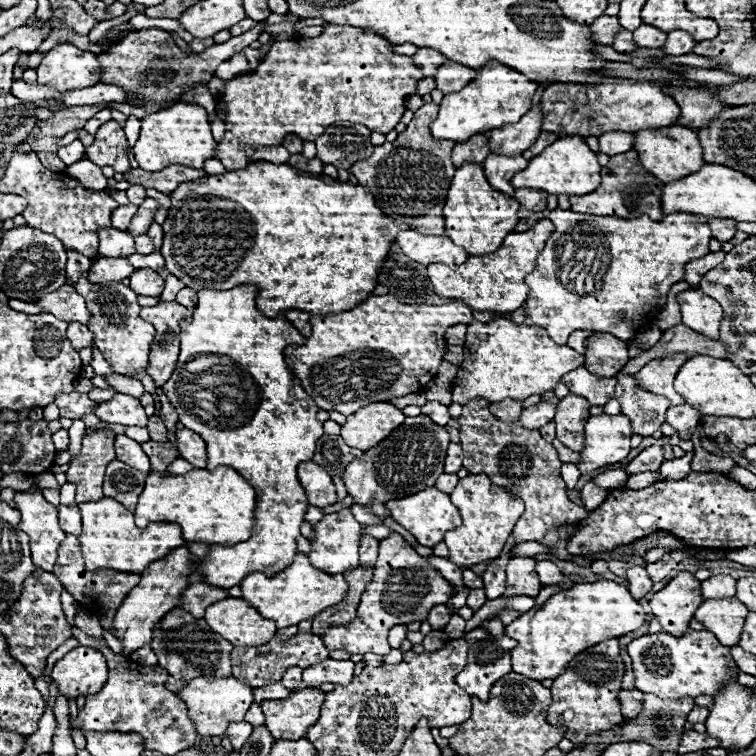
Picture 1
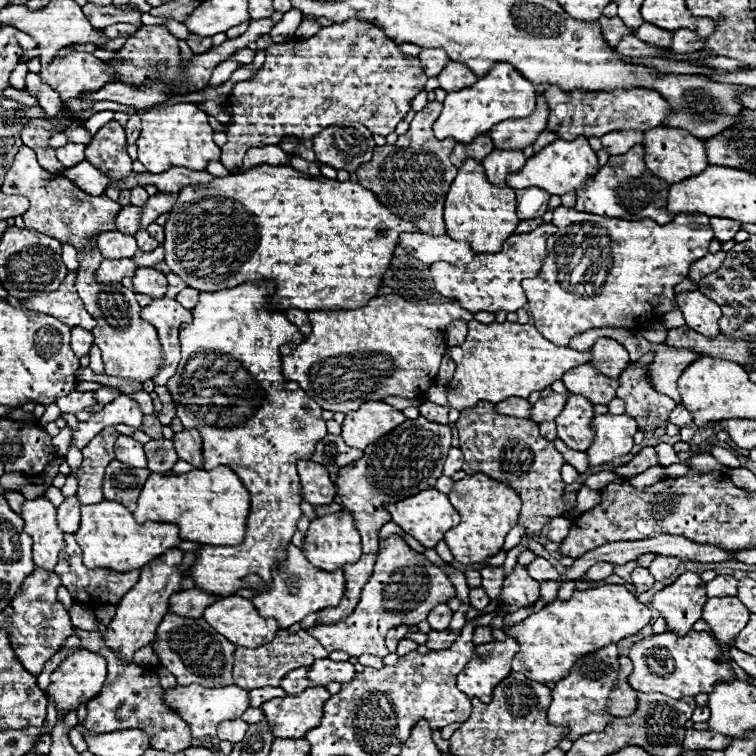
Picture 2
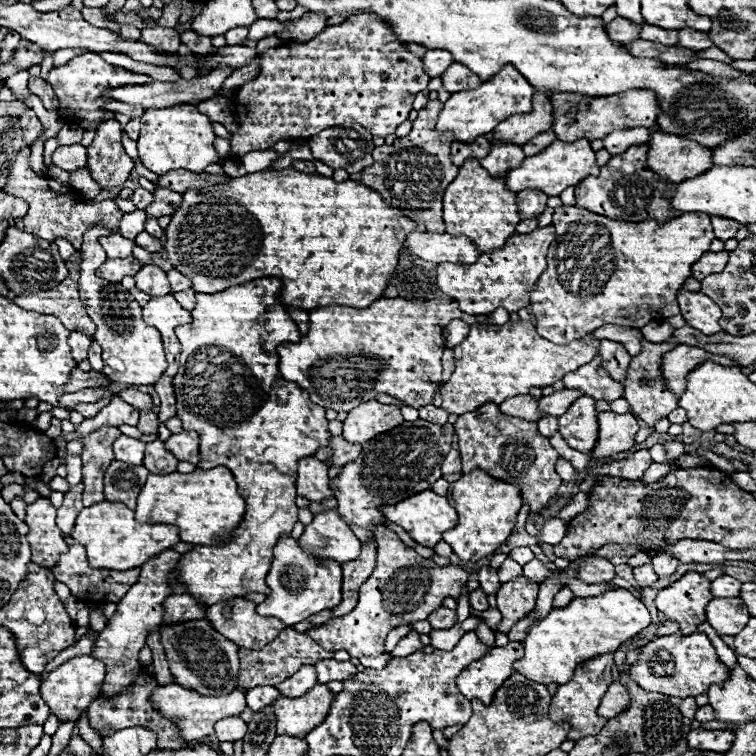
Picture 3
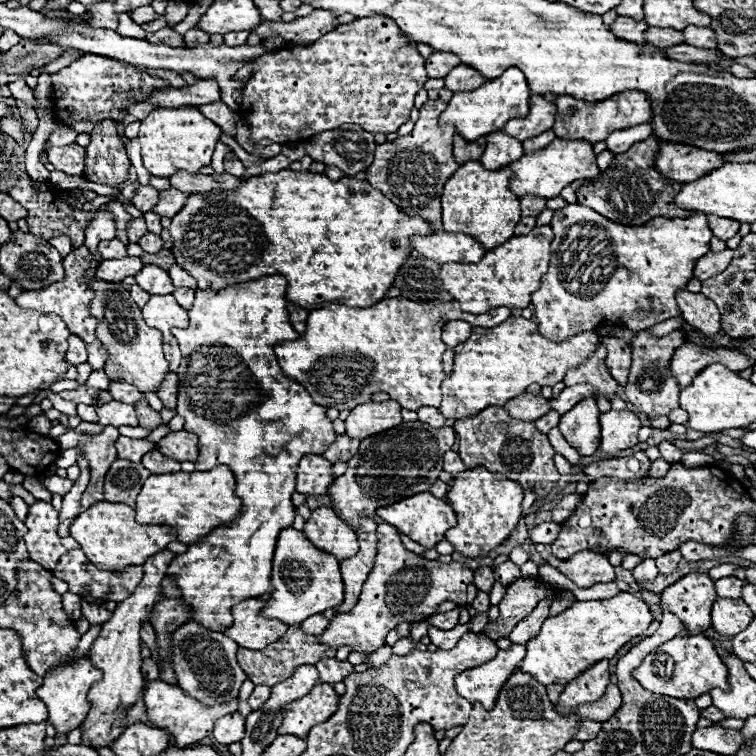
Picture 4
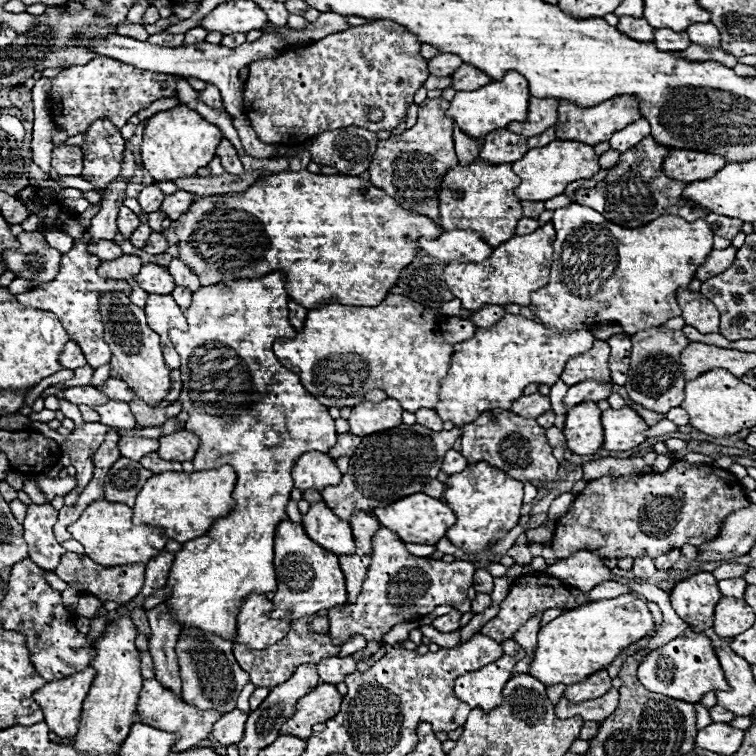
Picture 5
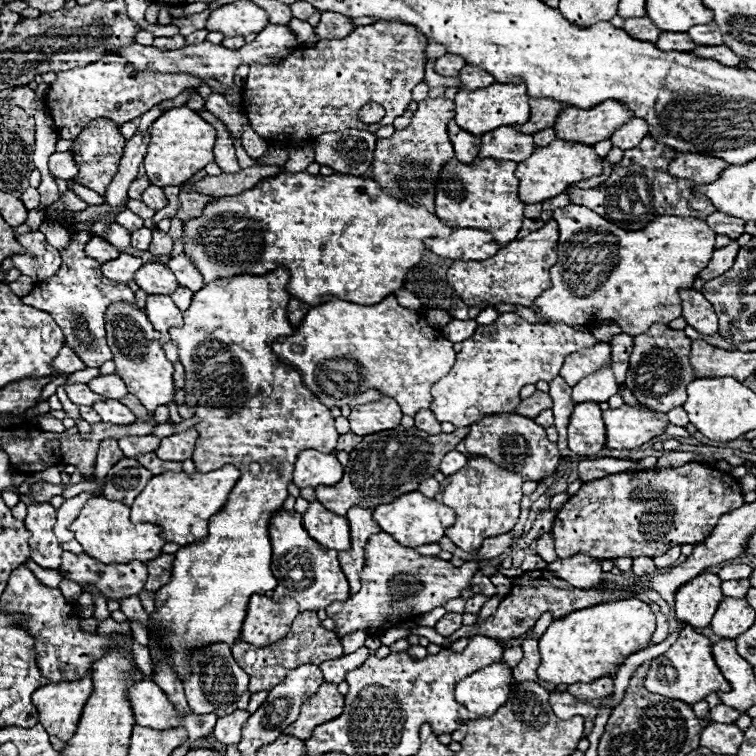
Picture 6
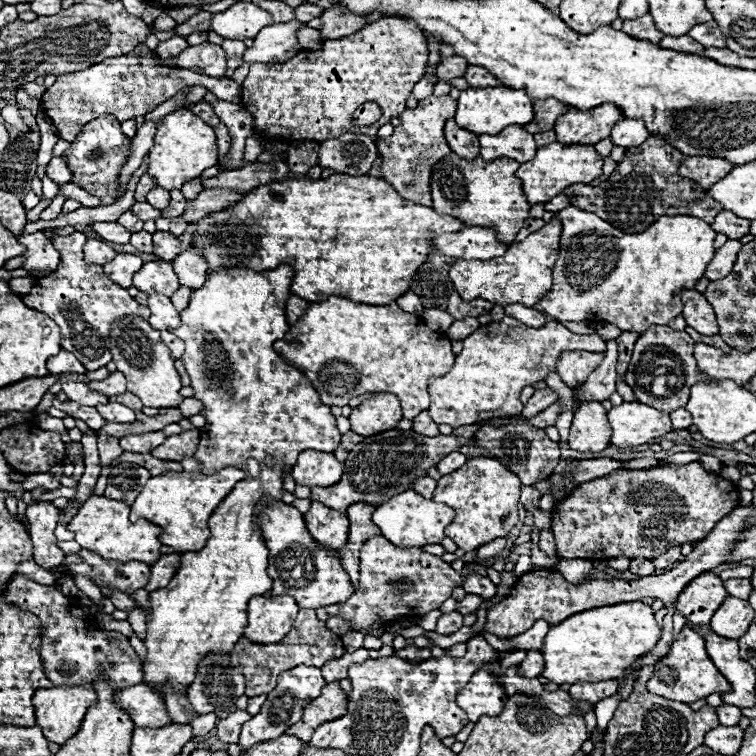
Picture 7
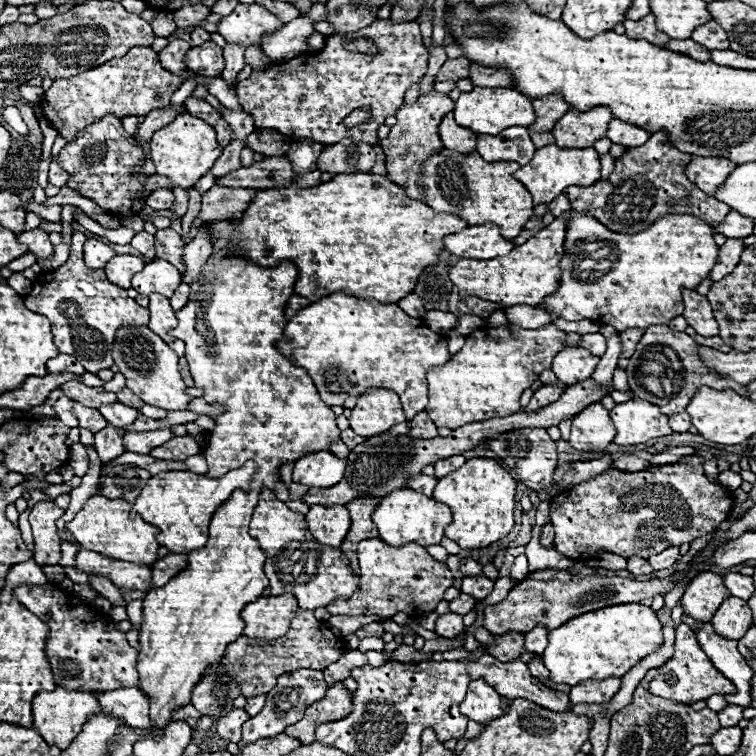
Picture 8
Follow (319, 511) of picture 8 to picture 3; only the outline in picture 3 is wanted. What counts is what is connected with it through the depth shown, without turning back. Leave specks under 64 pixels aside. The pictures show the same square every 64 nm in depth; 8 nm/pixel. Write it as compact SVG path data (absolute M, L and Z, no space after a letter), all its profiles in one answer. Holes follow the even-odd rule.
M336 510L314 514L314 520L304 528L300 546L316 558L334 560L338 564L360 556L360 540Z

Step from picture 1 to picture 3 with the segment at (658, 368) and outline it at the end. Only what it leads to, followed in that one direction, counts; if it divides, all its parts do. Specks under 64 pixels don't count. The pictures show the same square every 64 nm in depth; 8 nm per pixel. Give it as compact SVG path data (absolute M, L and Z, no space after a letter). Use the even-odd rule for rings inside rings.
M680 344L662 356L662 368L660 370L662 370L662 380L668 386L668 390L680 398L684 394L688 372L704 360L716 360L720 364L738 364L726 356L716 356L716 354L704 352L702 348Z

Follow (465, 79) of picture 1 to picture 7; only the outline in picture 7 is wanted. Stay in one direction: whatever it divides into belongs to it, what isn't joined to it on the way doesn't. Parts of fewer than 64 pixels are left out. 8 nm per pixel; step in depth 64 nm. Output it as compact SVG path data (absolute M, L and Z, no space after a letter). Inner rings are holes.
M468 66L466 74L464 74L466 82L470 86L488 86L488 84L500 84L500 80L496 76L492 76L488 70L484 70L482 66Z

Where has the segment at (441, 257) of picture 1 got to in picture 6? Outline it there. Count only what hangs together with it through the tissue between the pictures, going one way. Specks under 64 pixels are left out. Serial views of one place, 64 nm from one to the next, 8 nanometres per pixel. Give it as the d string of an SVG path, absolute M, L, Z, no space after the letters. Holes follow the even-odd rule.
M458 228L448 238L426 238L426 250L450 260L488 260L498 252L498 244L484 230Z

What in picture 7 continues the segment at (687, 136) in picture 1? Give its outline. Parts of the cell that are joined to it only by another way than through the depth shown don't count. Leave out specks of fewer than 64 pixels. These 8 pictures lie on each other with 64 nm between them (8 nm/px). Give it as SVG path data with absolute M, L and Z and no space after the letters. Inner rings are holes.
M686 156L680 162L680 176L696 180L704 190L716 184L730 172L732 164L724 158L704 158L704 156Z

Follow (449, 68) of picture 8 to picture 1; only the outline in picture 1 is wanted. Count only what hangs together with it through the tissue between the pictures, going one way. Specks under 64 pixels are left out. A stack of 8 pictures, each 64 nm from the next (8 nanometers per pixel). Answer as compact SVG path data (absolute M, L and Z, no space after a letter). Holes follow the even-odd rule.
M418 48L418 52L412 54L412 58L416 60L416 66L420 68L420 72L424 72L424 76L432 76L436 68L446 62L446 58L440 52L430 48Z

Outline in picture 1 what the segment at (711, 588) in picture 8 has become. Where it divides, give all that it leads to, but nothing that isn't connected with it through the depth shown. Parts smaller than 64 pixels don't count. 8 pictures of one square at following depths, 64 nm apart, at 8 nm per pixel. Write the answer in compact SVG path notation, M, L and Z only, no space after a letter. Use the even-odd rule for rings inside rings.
M678 572L662 590L654 592L650 598L650 614L662 626L662 632L672 632L672 636L680 636L688 630L688 622L696 614L696 606L702 604L700 582L692 572Z

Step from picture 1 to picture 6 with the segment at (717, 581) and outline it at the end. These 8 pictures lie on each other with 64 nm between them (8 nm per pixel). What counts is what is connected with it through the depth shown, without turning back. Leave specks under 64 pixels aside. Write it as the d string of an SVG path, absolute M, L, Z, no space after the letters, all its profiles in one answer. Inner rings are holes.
M746 578L722 582L722 592L724 592L724 596L730 596L730 598L744 598L748 588L750 588L750 584Z

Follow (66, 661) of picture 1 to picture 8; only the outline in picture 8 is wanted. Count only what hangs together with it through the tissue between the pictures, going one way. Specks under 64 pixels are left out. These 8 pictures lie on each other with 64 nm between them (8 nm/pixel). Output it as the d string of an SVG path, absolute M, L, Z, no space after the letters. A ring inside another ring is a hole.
M56 686L52 692L38 692L32 700L32 712L34 712L34 728L42 734L42 738L50 746L58 746L60 750L66 750L70 742L82 732L84 722L88 716L96 714L100 710L100 704L94 696L94 692L80 692L80 690L68 690L62 686Z

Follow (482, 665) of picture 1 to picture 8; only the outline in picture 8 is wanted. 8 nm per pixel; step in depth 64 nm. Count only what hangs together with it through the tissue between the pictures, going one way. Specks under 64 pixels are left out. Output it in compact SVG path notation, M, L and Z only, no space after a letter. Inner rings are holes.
M472 680L468 686L468 692L462 702L460 702L460 710L464 716L468 716L474 722L488 722L496 716L502 716L502 696L484 680Z

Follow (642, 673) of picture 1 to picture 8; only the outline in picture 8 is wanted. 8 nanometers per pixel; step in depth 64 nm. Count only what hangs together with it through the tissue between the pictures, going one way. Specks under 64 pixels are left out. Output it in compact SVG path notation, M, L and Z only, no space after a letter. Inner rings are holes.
M680 624L676 628L676 644L674 644L674 656L658 668L656 678L650 682L650 692L668 700L692 704L698 700L706 700L712 694L732 694L736 688L728 678L724 678L710 662L710 658L702 652L696 634L688 628L688 624Z

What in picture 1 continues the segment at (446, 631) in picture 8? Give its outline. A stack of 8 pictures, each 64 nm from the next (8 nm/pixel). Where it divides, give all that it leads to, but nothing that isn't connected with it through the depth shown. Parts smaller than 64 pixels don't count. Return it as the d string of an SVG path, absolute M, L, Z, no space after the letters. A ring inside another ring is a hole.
M436 604L436 608L432 608L432 612L428 614L428 622L434 630L442 630L450 620L450 614L446 610L444 604Z

